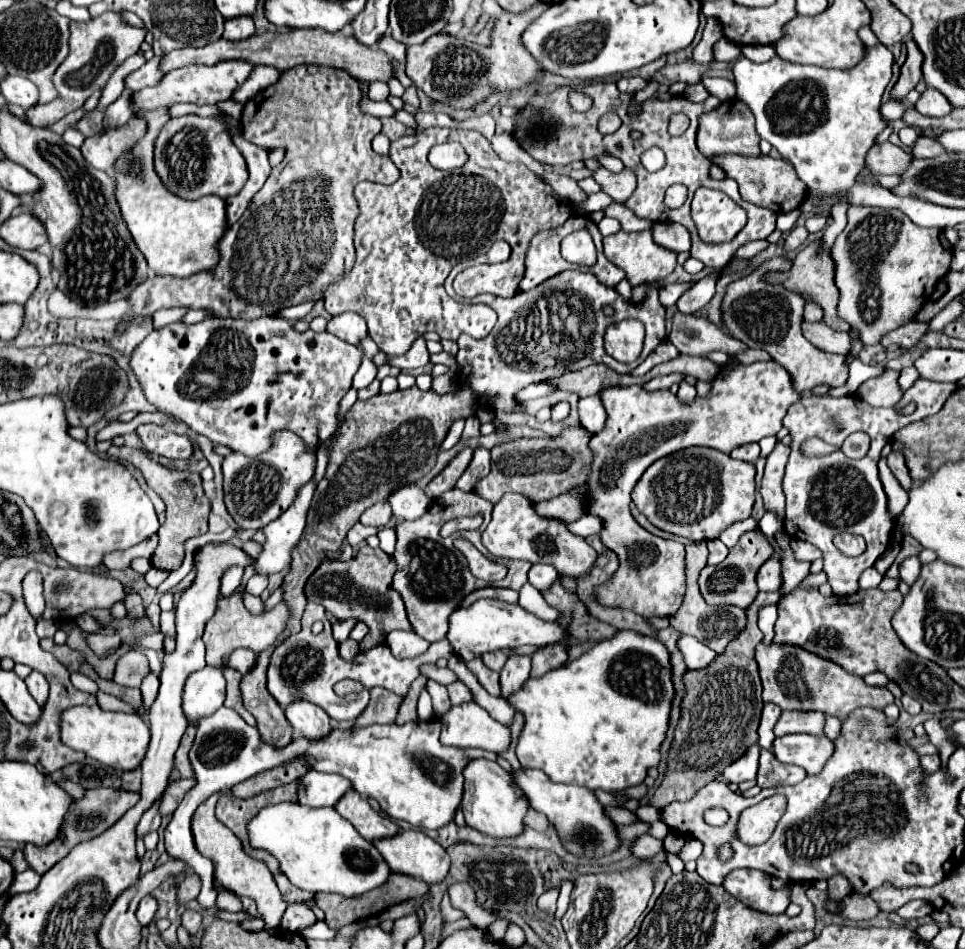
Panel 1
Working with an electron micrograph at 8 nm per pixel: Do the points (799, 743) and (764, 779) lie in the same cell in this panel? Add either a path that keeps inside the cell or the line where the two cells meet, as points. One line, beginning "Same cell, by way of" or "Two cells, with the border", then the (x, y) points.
Two cells, with the border (770, 750), (773, 752), (773, 755), (779, 761), (781, 761), (781, 763), (802, 767), (806, 771), (806, 774)

